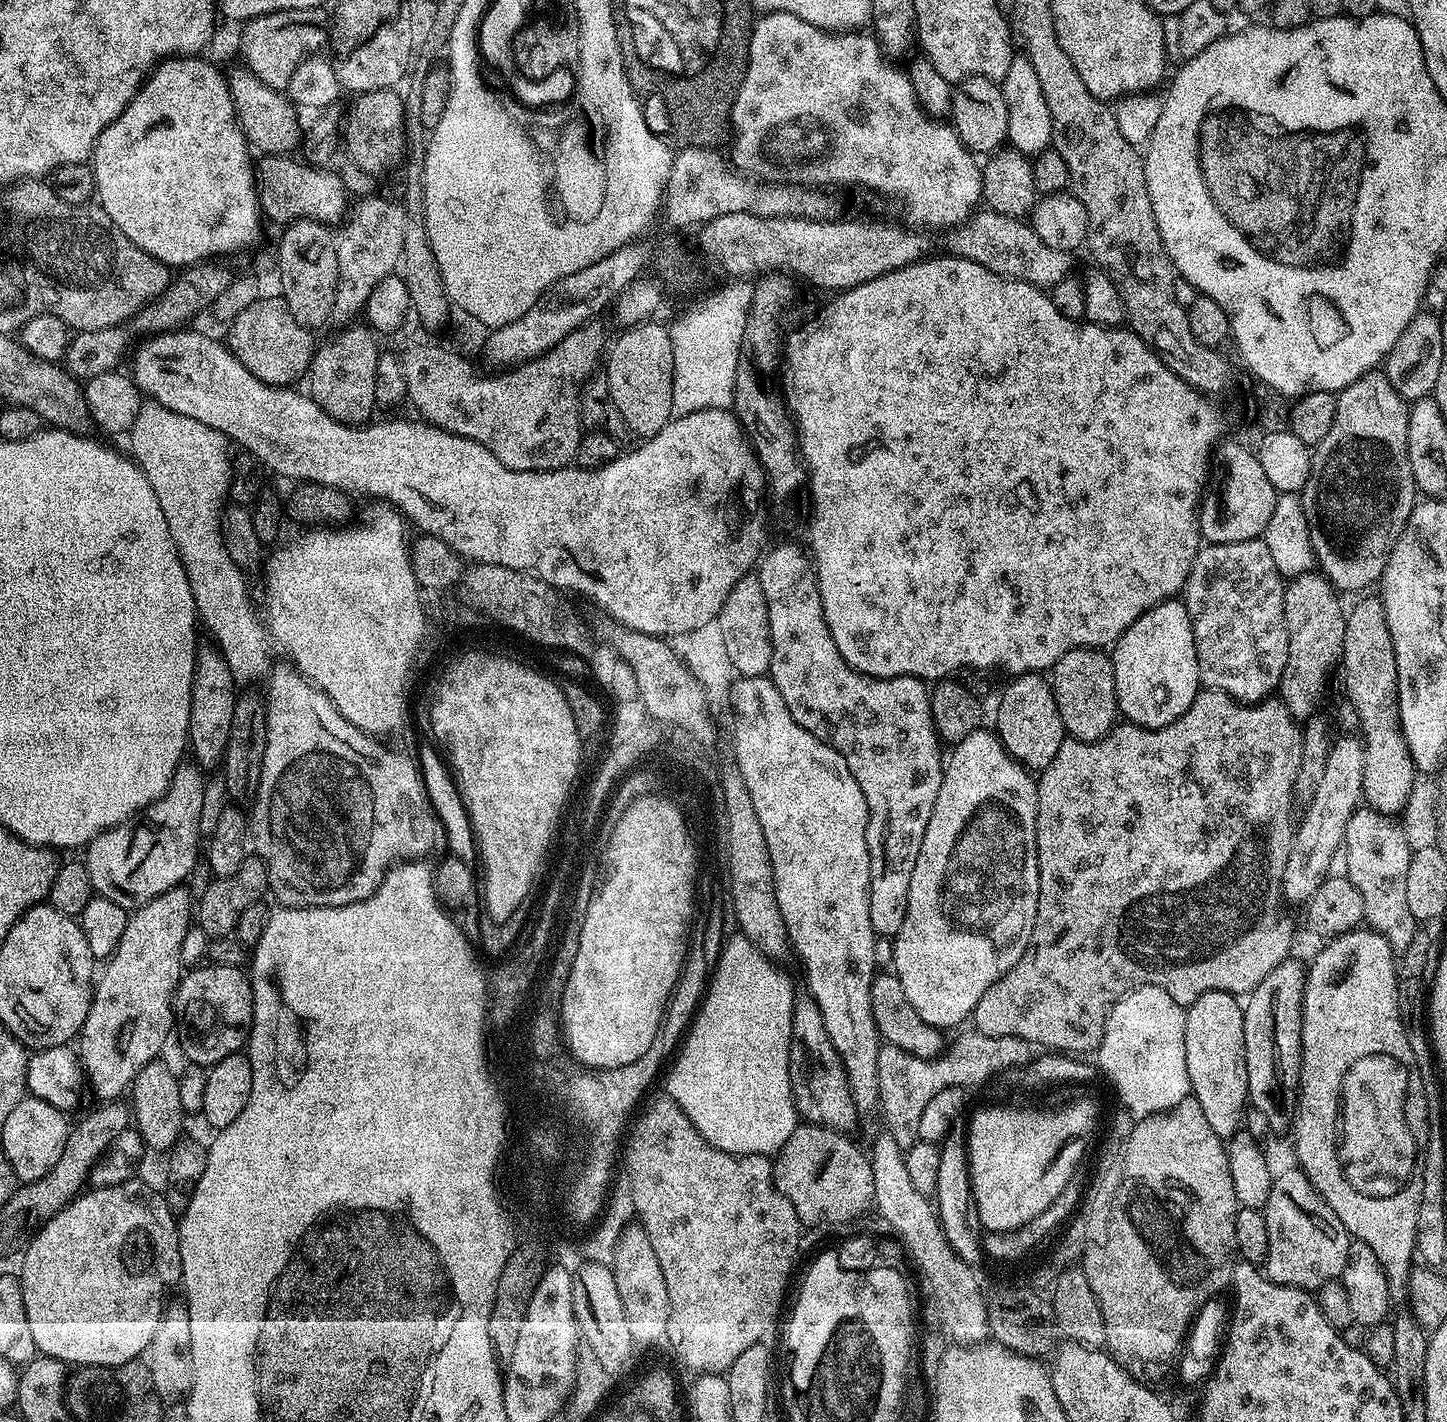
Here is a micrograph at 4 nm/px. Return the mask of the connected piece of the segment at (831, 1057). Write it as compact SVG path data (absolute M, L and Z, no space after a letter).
M807 994L797 995L792 1002L792 1038L797 1045L804 1047L810 1059L805 1062L805 1072L793 1071L792 1100L796 1103L796 1111L809 1124L819 1124L822 1128L835 1128L845 1134L851 1133L856 1124L858 1109L850 1092L850 1082L846 1076L844 1064L840 1060L838 1050L834 1050L834 1042L830 1042L830 1034L826 1034L826 1022L822 1022L822 1010L818 1010L818 1002Z

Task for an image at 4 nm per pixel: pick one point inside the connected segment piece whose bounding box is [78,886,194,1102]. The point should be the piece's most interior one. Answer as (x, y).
(131, 1013)

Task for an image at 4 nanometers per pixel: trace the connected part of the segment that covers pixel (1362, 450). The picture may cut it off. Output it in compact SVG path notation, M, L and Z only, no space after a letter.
M1373 370L1363 372L1357 380L1350 382L1350 386L1339 392L1334 426L1330 426L1330 434L1315 445L1312 473L1298 497L1308 523L1315 563L1332 587L1341 593L1356 592L1371 584L1373 587L1379 581L1388 554L1412 513L1412 507L1418 502L1418 489L1410 470L1406 446L1407 429L1408 404L1383 371Z

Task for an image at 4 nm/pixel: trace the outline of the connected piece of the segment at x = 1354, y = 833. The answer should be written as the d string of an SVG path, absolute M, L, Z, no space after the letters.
M1367 806L1357 807L1353 812L1350 822L1346 822L1344 831L1344 843L1342 845L1342 860L1344 856L1343 871L1348 877L1348 881L1358 890L1362 898L1364 907L1364 917L1367 927L1382 936L1392 948L1393 953L1403 954L1409 944L1408 939L1412 934L1412 929L1418 925L1414 914L1410 914L1410 906L1406 906L1406 870L1410 870L1410 858L1413 849L1410 846L1409 837L1405 829L1399 823L1395 824L1395 819L1387 818L1383 813L1373 811Z

